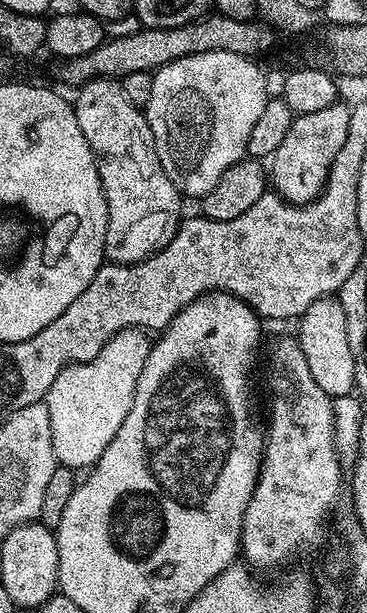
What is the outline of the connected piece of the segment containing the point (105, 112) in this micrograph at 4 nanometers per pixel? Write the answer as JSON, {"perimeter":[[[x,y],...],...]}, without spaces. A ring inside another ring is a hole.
{"perimeter":[[[95,77],[94,80],[79,86],[77,93],[80,94],[77,95],[76,101],[74,100],[74,108],[78,127],[82,127],[82,135],[86,135],[86,143],[90,143],[90,151],[96,157],[98,175],[108,208],[104,256],[114,265],[133,265],[146,260],[151,253],[164,249],[166,243],[174,239],[182,220],[182,212],[180,213],[182,194],[174,187],[174,183],[166,175],[158,159],[158,151],[154,147],[154,135],[150,131],[147,116],[142,112],[141,106],[126,99],[126,91],[122,91],[119,80]]]}

